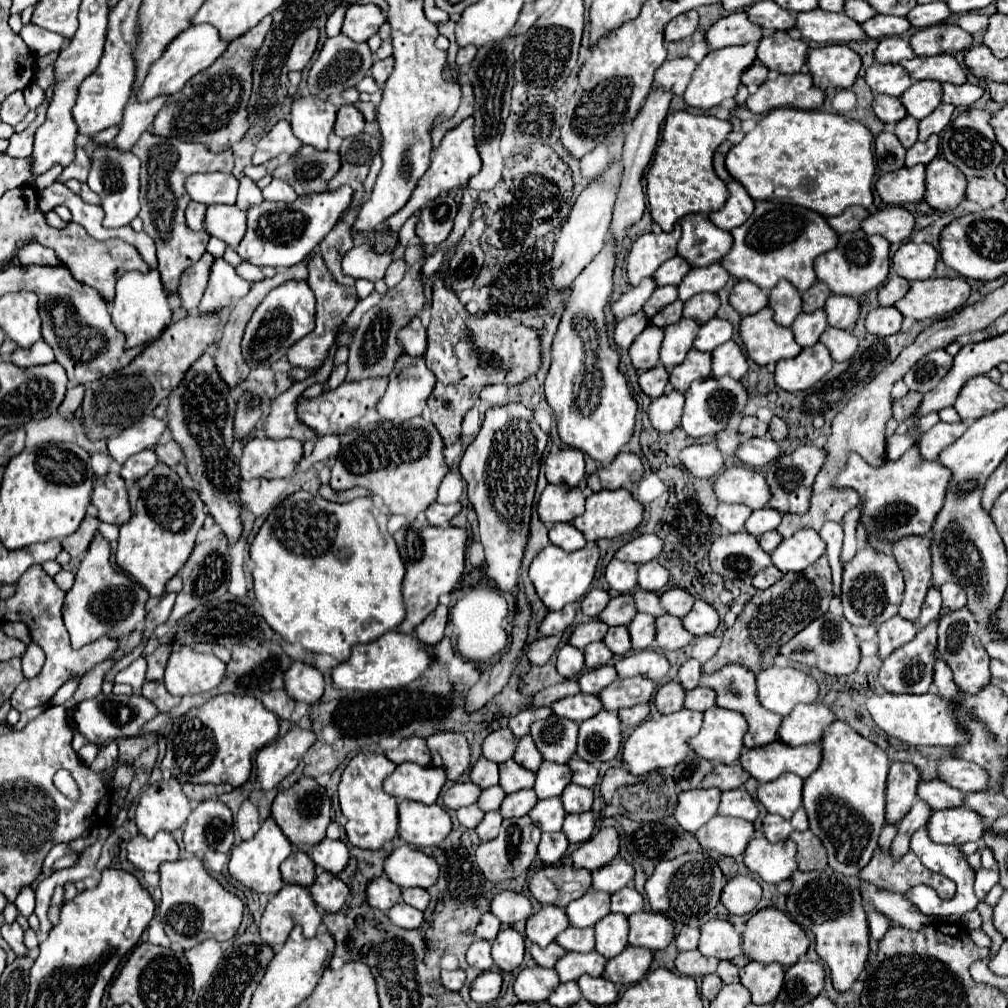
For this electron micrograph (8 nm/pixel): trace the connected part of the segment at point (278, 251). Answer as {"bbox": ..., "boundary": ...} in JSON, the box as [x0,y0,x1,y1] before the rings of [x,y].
{"bbox":[235,187,351,267],"boundary":[[[339,187],[337,191],[303,195],[295,203],[291,203],[291,209],[281,201],[261,201],[259,205],[251,205],[247,209],[247,233],[235,251],[241,259],[257,267],[291,267],[295,263],[301,263],[335,227],[341,213],[349,207],[351,195],[351,187]]]}

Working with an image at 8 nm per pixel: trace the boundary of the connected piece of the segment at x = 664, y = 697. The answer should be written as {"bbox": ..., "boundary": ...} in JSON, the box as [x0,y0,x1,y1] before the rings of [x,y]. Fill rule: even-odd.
{"bbox":[655,681,685,713],"boundary":[[[669,681],[659,687],[655,695],[655,705],[659,713],[675,713],[683,709],[685,701],[685,687],[681,687],[679,681]]]}

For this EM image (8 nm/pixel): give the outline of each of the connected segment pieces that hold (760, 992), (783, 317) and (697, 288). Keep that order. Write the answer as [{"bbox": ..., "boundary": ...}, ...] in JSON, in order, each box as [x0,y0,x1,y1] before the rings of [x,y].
[{"bbox":[741,961,785,1005],"boundary":[[[749,961],[741,969],[741,985],[751,991],[753,1003],[757,1005],[773,1003],[783,987],[783,973],[785,973],[783,965],[777,963],[763,965],[757,961]]]},{"bbox":[769,281,801,327],"boundary":[[[779,281],[769,293],[769,307],[775,311],[775,321],[783,327],[791,327],[801,313],[801,295],[789,281]]]},{"bbox":[679,263,729,301],"boundary":[[[719,263],[707,265],[707,267],[695,267],[687,273],[687,277],[679,283],[679,299],[687,301],[697,293],[703,291],[721,291],[725,283],[729,281],[729,271],[725,271]]]}]

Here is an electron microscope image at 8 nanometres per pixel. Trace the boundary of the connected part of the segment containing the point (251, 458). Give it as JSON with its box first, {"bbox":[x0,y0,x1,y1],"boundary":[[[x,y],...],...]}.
{"bbox":[239,439,303,481],"boundary":[[[251,439],[243,447],[239,461],[241,477],[245,481],[265,477],[265,479],[285,479],[291,477],[297,463],[303,457],[303,443],[293,439]]]}

